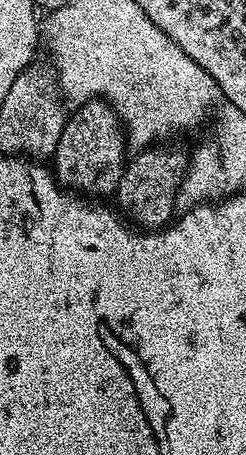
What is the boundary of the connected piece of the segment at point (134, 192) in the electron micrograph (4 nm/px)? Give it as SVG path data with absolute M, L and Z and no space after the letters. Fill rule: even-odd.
M148 146L138 151L135 154L137 156L132 155L128 159L119 188L114 195L114 199L119 200L118 211L132 221L135 219L134 223L143 230L158 230L172 223L176 215L175 199L181 196L189 167L189 156L186 151L183 153L179 148L159 147L163 146Z

